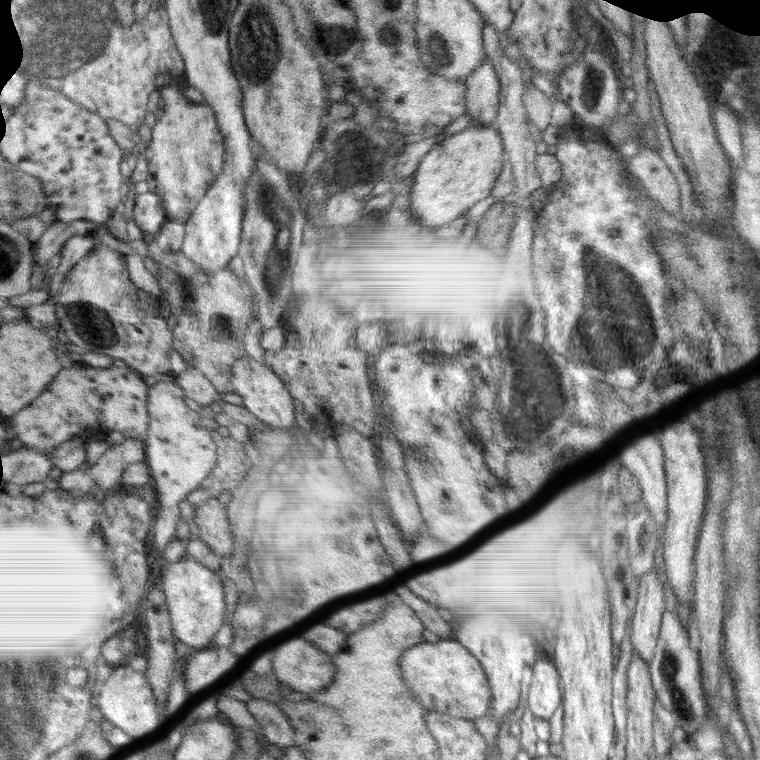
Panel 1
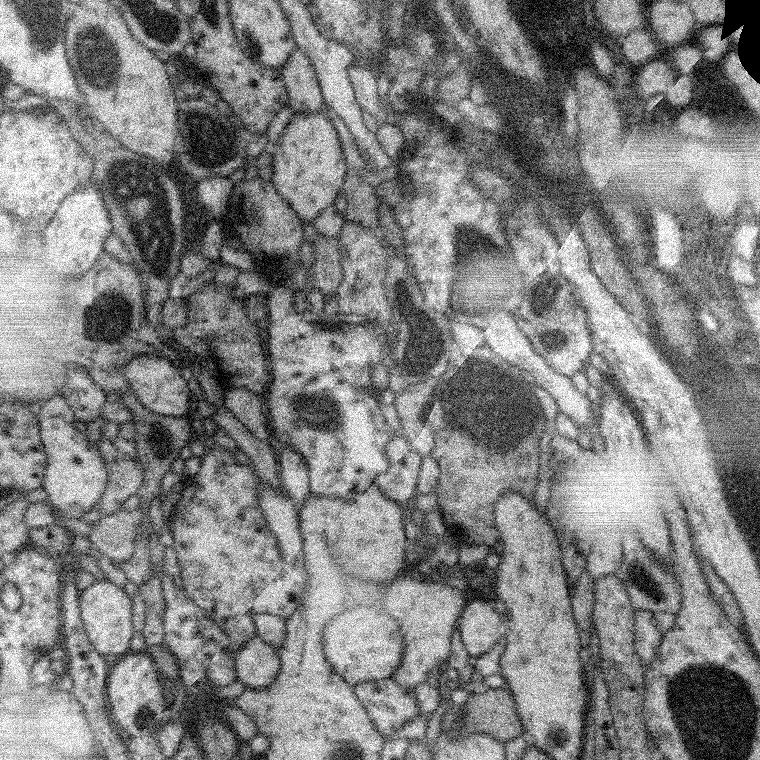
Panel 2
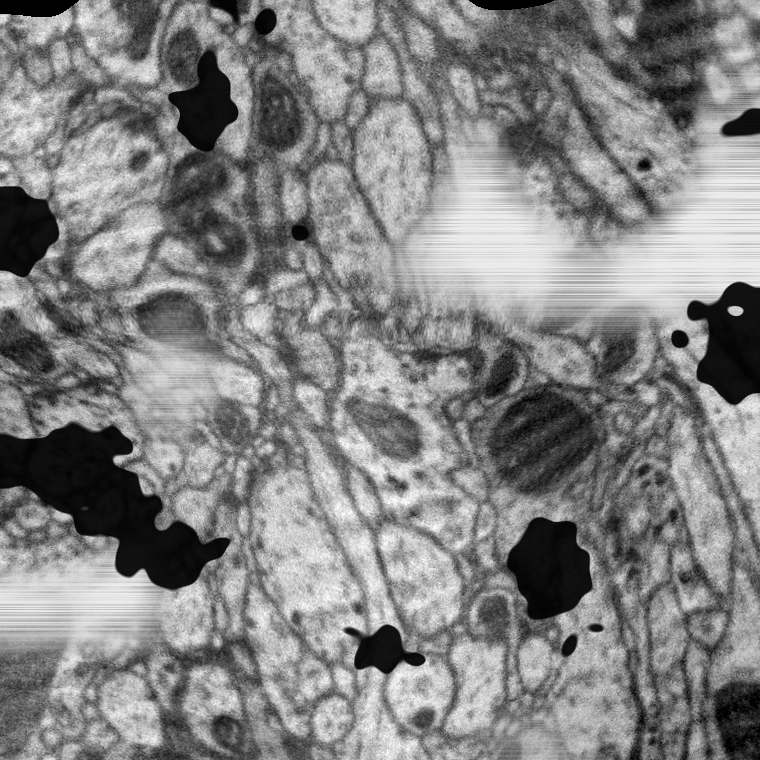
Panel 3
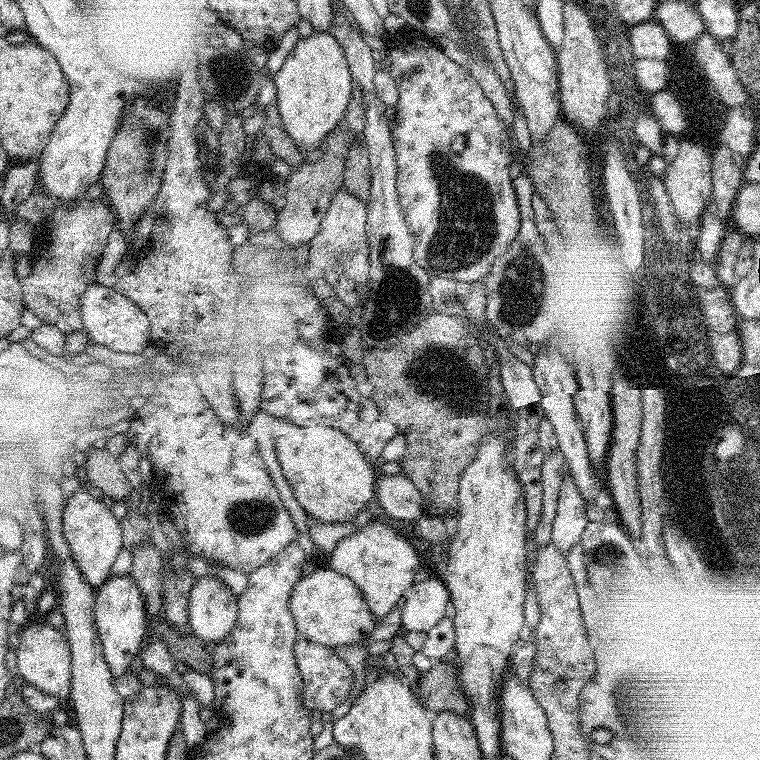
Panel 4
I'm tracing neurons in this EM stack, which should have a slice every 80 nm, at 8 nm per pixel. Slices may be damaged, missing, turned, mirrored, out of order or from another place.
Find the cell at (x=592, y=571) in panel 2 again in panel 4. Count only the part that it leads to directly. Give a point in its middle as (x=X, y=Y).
(x=569, y=523)

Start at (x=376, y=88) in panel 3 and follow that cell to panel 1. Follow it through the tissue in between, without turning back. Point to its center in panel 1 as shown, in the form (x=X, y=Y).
(x=484, y=90)

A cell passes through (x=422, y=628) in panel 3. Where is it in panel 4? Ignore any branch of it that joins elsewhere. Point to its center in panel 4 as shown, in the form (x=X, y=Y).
(x=332, y=479)

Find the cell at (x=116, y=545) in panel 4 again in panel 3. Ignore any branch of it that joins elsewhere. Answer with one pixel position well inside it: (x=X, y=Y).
(x=185, y=613)

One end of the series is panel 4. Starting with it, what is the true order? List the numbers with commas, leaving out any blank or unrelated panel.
4, 1, 2, 3

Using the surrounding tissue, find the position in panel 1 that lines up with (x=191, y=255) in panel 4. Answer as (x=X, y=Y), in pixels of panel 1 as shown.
(x=326, y=332)

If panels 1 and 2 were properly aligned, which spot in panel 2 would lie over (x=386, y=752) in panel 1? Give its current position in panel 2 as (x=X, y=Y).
(x=325, y=726)

